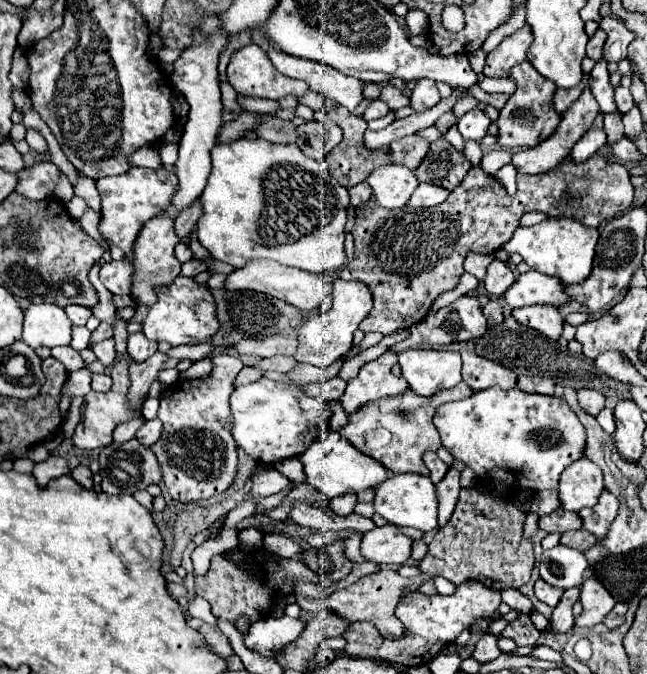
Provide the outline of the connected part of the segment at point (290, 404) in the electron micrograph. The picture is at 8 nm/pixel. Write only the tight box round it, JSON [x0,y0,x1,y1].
[231,378,331,464]

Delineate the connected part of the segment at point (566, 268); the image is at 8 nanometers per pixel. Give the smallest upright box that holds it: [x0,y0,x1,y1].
[505,218,599,284]

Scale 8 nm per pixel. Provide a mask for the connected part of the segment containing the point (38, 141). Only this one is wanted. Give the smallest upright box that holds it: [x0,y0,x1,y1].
[25,128,47,152]

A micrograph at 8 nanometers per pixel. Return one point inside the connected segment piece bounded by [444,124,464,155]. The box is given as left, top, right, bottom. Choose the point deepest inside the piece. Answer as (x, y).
(452, 136)

